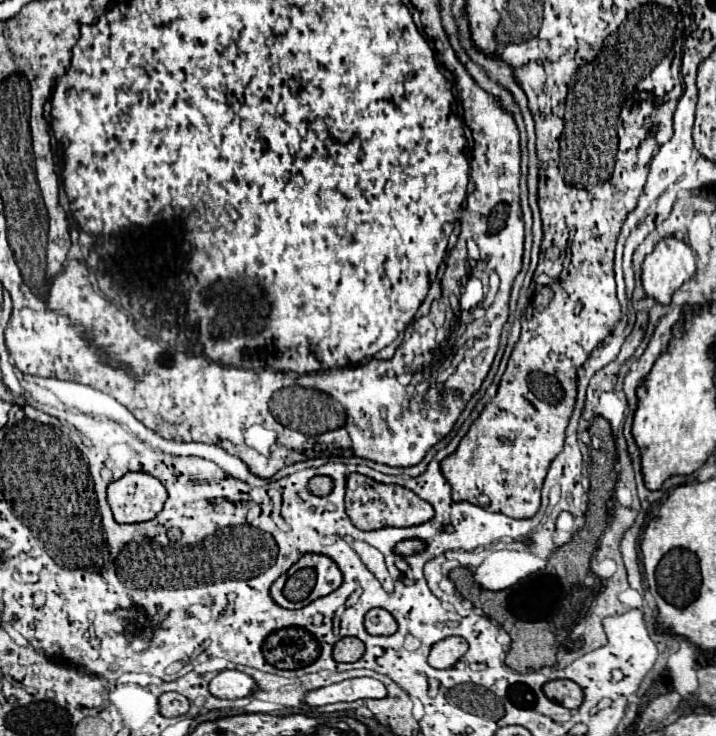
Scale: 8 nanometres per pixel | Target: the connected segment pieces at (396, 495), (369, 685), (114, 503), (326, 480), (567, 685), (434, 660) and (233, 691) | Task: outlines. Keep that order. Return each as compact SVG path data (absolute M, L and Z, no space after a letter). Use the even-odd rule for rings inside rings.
M352 473L346 481L346 513L362 531L374 531L382 527L412 527L422 525L434 517L432 505L410 489L400 485L384 485L360 473Z
M370 677L362 679L346 679L336 685L328 685L316 691L306 693L304 703L306 705L328 705L328 703L338 703L338 701L356 701L356 699L382 699L386 697L386 687Z
M130 471L108 485L108 503L116 523L154 519L166 501L164 485L150 473Z
M316 475L316 477L312 477L312 479L308 481L308 487L310 487L310 491L312 491L314 495L318 495L318 497L326 497L326 495L332 491L334 481L332 481L332 477Z
M556 679L556 681L548 681L544 685L544 693L548 699L560 703L566 709L578 709L582 705L582 689L568 679Z
M446 637L438 641L428 657L428 663L436 669L448 669L452 667L464 653L468 651L468 643L462 637Z
M220 671L210 681L210 693L222 699L240 699L250 695L254 689L254 679L240 671Z

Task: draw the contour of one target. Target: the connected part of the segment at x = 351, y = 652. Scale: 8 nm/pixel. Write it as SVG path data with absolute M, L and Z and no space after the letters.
M344 637L334 645L334 659L342 663L358 661L364 655L364 643L358 637Z

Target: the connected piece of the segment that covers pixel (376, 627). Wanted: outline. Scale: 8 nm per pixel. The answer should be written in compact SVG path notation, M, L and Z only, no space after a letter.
M370 609L364 617L364 627L370 635L392 635L398 629L398 623L386 609Z

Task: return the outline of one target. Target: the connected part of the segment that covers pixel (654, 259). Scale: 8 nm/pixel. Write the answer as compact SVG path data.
M666 237L656 243L642 265L642 283L646 295L668 305L674 291L680 289L696 273L696 257L692 249L676 237Z

